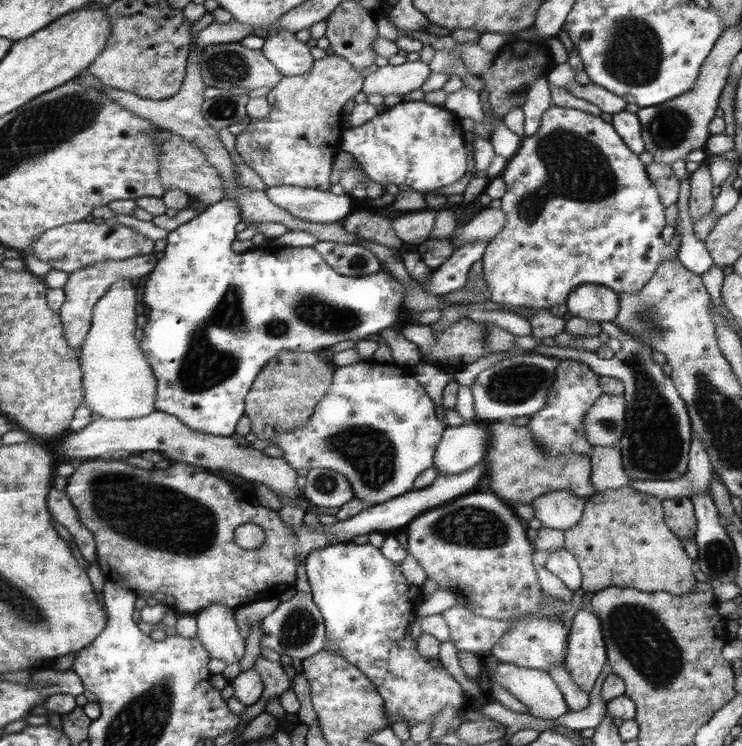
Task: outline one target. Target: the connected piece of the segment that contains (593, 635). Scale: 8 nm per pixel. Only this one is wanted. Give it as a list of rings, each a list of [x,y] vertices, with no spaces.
[[[580,605],[567,636],[564,661],[574,682],[588,694],[607,664],[607,648],[601,632],[600,619],[591,608]]]

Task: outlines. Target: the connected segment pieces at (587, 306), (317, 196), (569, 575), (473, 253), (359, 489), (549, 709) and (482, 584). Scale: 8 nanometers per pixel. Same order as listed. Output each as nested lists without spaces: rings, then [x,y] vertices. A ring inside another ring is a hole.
[[[586,283],[578,285],[569,294],[565,303],[567,310],[574,317],[592,319],[599,323],[608,322],[613,321],[617,316],[620,306],[617,293],[617,291],[610,290],[608,286]]]
[[[273,186],[265,190],[276,206],[311,223],[341,223],[352,212],[352,196],[299,186]]]
[[[558,549],[550,553],[545,568],[562,580],[568,590],[575,592],[583,582],[582,572],[576,557],[566,549]]]
[[[476,240],[476,242],[470,242],[470,244],[456,248],[450,258],[446,259],[446,262],[432,270],[432,275],[430,275],[430,281],[427,285],[418,283],[436,296],[444,296],[448,292],[464,288],[470,279],[470,267],[473,262],[483,258],[488,244],[489,242]]]
[[[364,360],[364,364],[338,366],[333,372],[332,386],[317,402],[309,421],[272,439],[272,443],[284,452],[284,460],[294,470],[326,468],[342,474],[352,484],[354,498],[376,506],[412,491],[418,474],[431,468],[436,460],[442,428],[446,430],[448,426],[436,418],[434,402],[412,376],[402,374],[394,365],[366,364]]]
[[[501,662],[495,666],[491,682],[505,688],[512,696],[515,696],[522,704],[529,708],[530,716],[543,720],[558,720],[564,714],[569,713],[569,705],[561,693],[560,687],[554,682],[552,675],[545,670],[516,666],[514,663]]]
[[[476,491],[447,505],[427,511],[406,526],[407,554],[424,569],[428,579],[446,592],[452,592],[458,605],[472,614],[506,621],[535,610],[543,600],[541,584],[532,564],[532,548],[522,522],[494,493]]]

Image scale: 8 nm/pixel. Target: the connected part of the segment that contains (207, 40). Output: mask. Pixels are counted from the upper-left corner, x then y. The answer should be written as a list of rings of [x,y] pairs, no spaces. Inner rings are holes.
[[[233,19],[227,24],[219,24],[214,21],[204,30],[198,33],[192,32],[190,40],[193,40],[194,45],[202,48],[206,45],[240,43],[242,38],[252,35],[252,32],[257,29],[258,27],[252,27],[252,25],[243,24]]]

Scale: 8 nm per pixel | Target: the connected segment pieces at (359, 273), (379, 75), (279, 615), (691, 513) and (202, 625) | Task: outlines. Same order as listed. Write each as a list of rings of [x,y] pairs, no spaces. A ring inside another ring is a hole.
[[[320,241],[313,247],[338,274],[360,278],[381,272],[376,255],[360,245]]]
[[[422,62],[378,67],[365,77],[362,92],[366,97],[370,94],[380,94],[383,97],[392,94],[404,96],[422,88],[431,71],[429,65]]]
[[[300,563],[297,567],[297,592],[288,601],[282,601],[279,607],[263,618],[260,625],[260,642],[262,648],[269,648],[281,655],[287,654],[292,658],[304,660],[316,654],[323,647],[326,638],[325,622],[320,609],[314,604],[313,593],[307,580],[306,565]]]
[[[676,498],[664,502],[665,524],[682,539],[694,540],[697,531],[697,519],[694,506],[689,498]]]
[[[212,603],[201,608],[196,612],[197,617],[197,637],[202,644],[206,646],[206,650],[214,658],[224,660],[227,664],[239,662],[244,656],[245,642],[241,639],[237,620],[235,619],[234,609],[224,606],[220,603]]]

